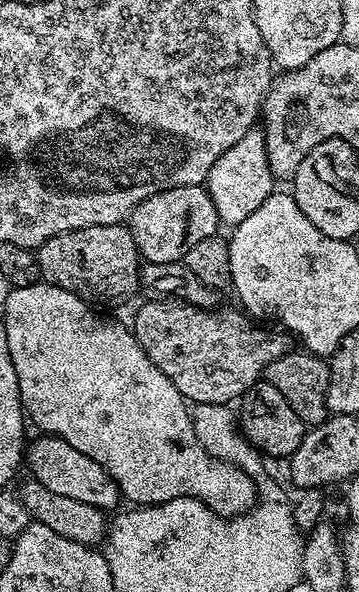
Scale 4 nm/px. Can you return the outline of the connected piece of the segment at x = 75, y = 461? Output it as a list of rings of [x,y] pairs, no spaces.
[[[39,436],[35,443],[30,443],[25,454],[25,462],[35,475],[34,481],[39,482],[49,492],[57,492],[57,496],[69,496],[69,500],[81,500],[81,504],[96,506],[97,509],[110,512],[120,509],[121,495],[119,486],[109,472],[97,460],[89,460],[81,452],[77,452],[64,438]]]

